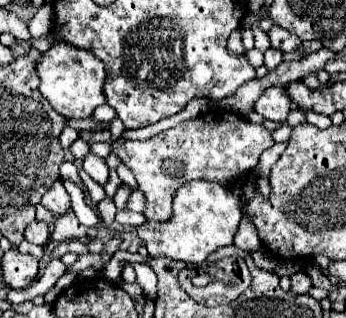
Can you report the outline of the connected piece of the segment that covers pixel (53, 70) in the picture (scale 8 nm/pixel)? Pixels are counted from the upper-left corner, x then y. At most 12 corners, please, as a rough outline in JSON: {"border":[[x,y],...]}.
{"border":[[53,44],[39,92],[65,118],[105,104],[105,68],[91,50]]}

